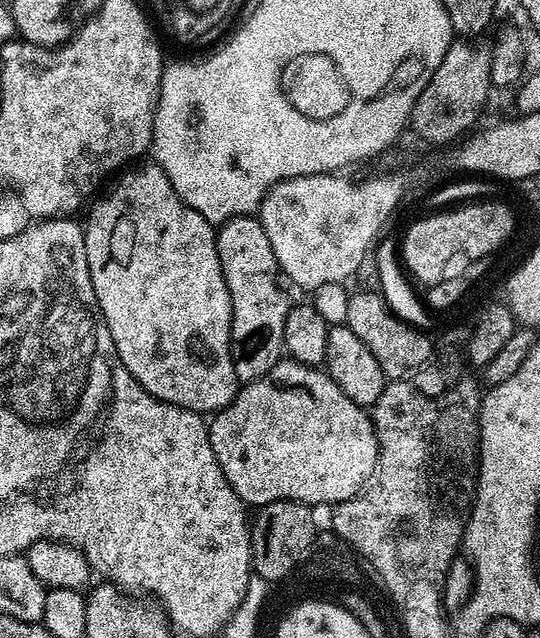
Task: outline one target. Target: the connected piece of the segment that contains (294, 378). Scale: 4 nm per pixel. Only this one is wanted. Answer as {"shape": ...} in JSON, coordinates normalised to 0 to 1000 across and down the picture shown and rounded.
{"shape":[[[520,563],[493,589],[480,591],[474,597],[446,602],[439,608],[435,625],[391,655],[385,687],[389,688],[389,701],[396,701],[404,732],[411,732],[411,745],[419,745],[419,757],[426,757],[426,763],[433,763],[437,774],[459,795],[498,792],[509,785],[556,785],[572,795],[587,795],[585,792],[620,795],[630,787],[648,782],[657,773],[667,771],[693,738],[696,715],[704,705],[683,643],[656,632],[656,625],[648,625],[648,619],[641,619],[641,613],[633,613],[633,607],[626,607],[626,600],[619,600],[619,594],[609,591],[598,577],[561,572],[539,563]]]}

